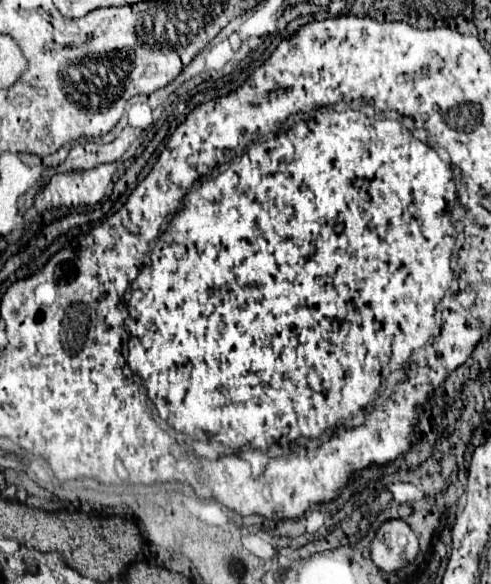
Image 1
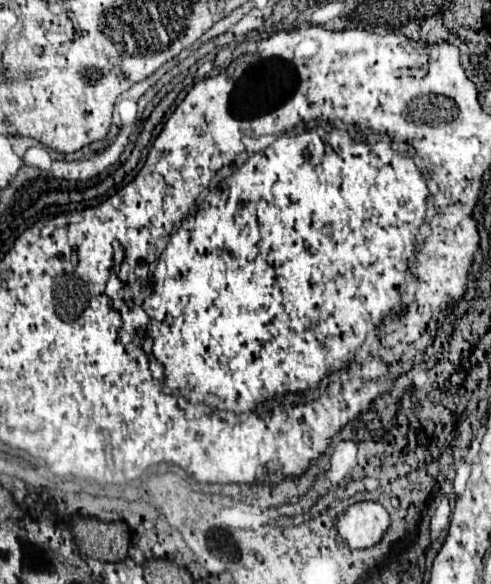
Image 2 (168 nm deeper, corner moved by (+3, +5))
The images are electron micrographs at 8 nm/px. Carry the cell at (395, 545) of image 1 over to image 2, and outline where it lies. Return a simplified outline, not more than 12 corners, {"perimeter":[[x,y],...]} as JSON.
{"perimeter":[[358,502],[338,516],[350,548],[372,548],[390,530],[378,502]]}

